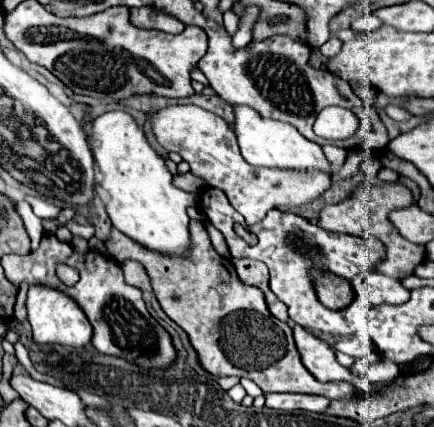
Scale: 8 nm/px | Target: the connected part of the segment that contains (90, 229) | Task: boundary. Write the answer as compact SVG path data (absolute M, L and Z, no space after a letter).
M66 221L64 227L68 227L73 235L80 236L86 240L89 240L95 234L95 229L91 224L79 225L76 221Z

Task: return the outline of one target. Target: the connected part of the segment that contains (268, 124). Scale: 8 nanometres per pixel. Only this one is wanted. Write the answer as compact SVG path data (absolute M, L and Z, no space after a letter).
M234 105L232 109L234 109L234 133L240 145L240 153L250 165L280 167L280 169L320 169L320 171L336 175L328 159L324 157L322 147L302 137L292 125L264 119L246 105Z

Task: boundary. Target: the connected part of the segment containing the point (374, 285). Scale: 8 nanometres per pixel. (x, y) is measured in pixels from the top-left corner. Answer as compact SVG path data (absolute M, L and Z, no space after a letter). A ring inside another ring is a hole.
M220 189L204 191L200 197L200 209L204 211L206 219L210 219L212 225L224 235L232 257L250 257L266 263L266 267L270 269L270 289L288 307L290 319L294 319L302 327L308 327L312 333L320 331L332 335L354 335L356 333L354 318L363 315L367 317L372 305L382 305L382 303L398 305L398 303L406 303L410 297L410 291L398 279L384 277L370 271L372 265L376 265L384 257L384 245L378 239L362 239L354 235L330 233L320 229L318 225L308 223L304 217L272 209L258 225L252 225L252 233L258 235L258 243L252 247L234 233L234 223L244 223L244 219L228 203L226 195ZM310 269L332 271L334 275L348 279L352 291L356 291L356 299L352 301L352 305L340 311L326 309L318 301L312 281L308 279Z

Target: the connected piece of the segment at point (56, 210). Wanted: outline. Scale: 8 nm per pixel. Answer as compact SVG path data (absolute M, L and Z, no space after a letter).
M28 196L26 197L26 201L32 205L34 213L36 213L38 217L42 217L42 219L52 219L52 221L56 221L58 215L60 215L60 207L51 201L46 201L44 198Z

